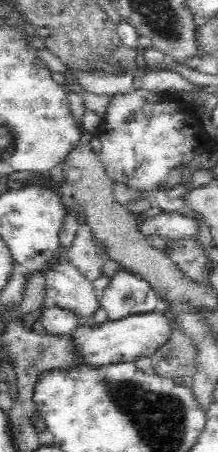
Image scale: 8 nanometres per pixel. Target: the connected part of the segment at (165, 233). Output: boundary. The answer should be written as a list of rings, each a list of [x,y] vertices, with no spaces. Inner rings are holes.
[[[158,212],[146,220],[136,223],[140,235],[159,236],[162,239],[182,238],[182,236],[197,236],[198,226],[195,220],[178,212]]]

